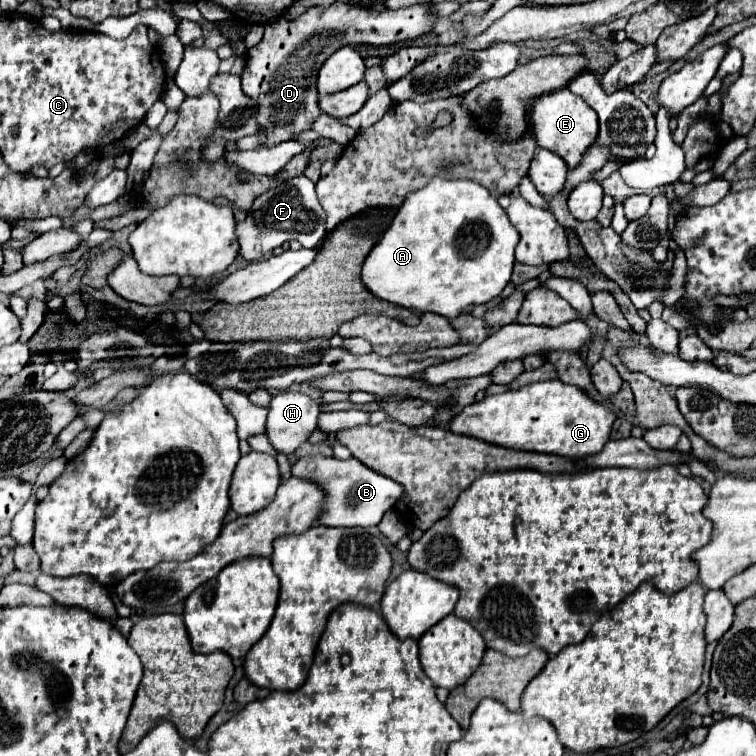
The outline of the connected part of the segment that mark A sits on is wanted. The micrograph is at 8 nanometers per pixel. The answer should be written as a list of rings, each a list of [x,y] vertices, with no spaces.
[[[434,178],[424,188],[406,196],[390,228],[382,236],[382,242],[378,242],[370,258],[366,258],[362,280],[366,280],[368,290],[382,300],[418,312],[436,312],[446,318],[456,318],[466,312],[466,308],[486,304],[502,294],[512,276],[518,240],[520,234],[508,220],[504,208],[478,182]]]

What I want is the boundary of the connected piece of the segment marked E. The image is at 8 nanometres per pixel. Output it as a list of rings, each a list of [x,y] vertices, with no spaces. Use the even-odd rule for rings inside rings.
[[[566,88],[534,98],[528,110],[528,122],[538,146],[558,154],[568,166],[576,166],[580,162],[582,154],[586,152],[586,146],[590,146],[598,134],[596,112],[580,96],[570,94],[570,90]]]

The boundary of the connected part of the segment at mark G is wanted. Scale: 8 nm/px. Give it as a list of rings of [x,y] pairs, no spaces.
[[[546,380],[528,384],[514,392],[486,396],[482,402],[466,406],[448,428],[456,434],[474,434],[476,438],[486,438],[486,442],[498,442],[498,446],[510,446],[514,450],[544,452],[580,460],[602,450],[610,438],[616,418],[618,416],[610,404],[588,398],[582,388],[564,384],[562,380]]]

